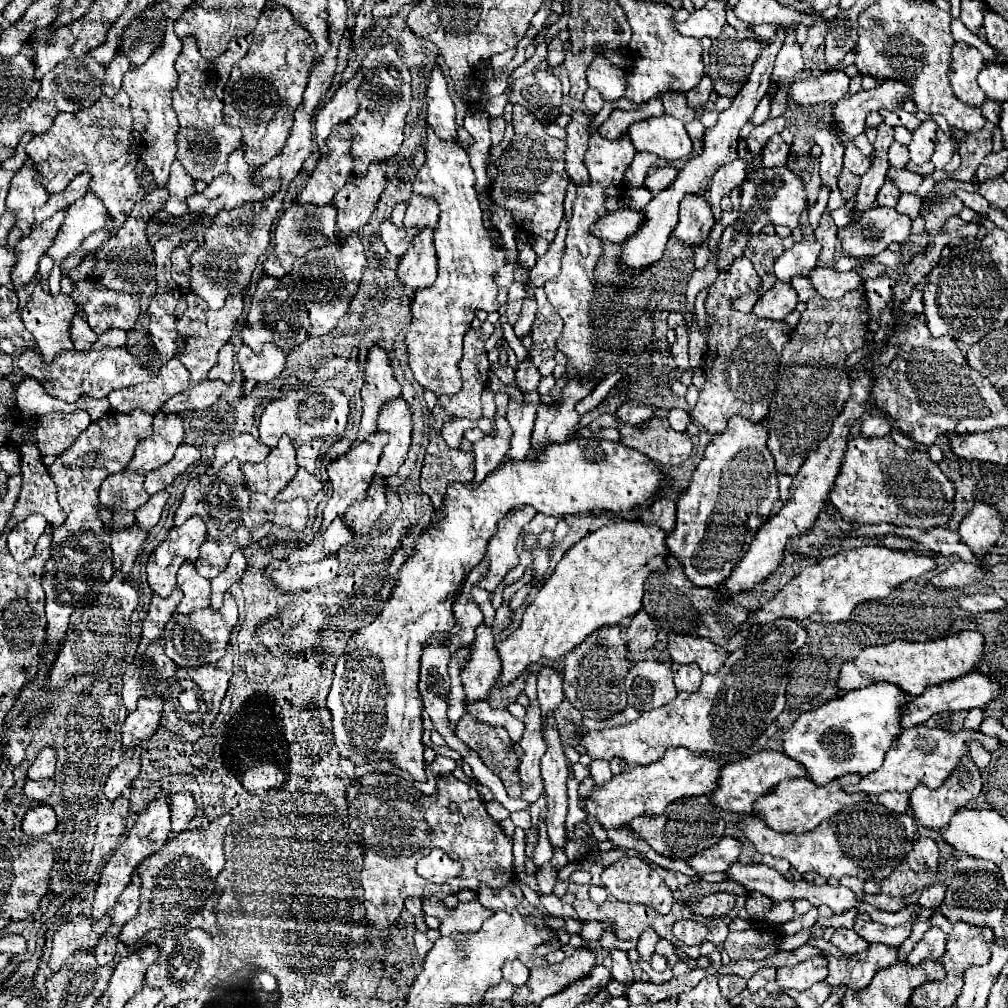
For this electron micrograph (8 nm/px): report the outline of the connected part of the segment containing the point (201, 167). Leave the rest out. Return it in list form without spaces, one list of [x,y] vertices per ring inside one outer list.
[[[186,36],[182,44],[182,52],[176,60],[178,86],[172,90],[172,102],[180,122],[180,132],[176,136],[176,158],[194,180],[204,180],[206,184],[210,184],[226,170],[228,156],[240,146],[240,130],[222,124],[222,100],[214,94],[214,68],[210,60],[204,60],[204,56],[200,56],[196,38]]]

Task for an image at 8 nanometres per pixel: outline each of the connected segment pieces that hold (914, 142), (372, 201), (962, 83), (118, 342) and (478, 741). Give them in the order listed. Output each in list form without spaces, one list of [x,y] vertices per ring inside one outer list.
[[[924,120],[924,124],[914,130],[908,150],[910,160],[915,164],[924,164],[930,160],[930,156],[934,152],[936,128],[938,128],[938,124],[934,120]]]
[[[370,164],[368,172],[354,182],[348,182],[334,196],[334,206],[338,210],[336,224],[340,236],[350,236],[358,232],[376,208],[376,202],[386,186],[386,172],[382,164]]]
[[[956,42],[952,48],[950,64],[950,84],[954,94],[970,106],[982,106],[984,92],[980,90],[976,76],[984,68],[984,58],[978,48],[972,48],[966,42]]]
[[[108,330],[102,336],[98,336],[98,340],[92,344],[94,350],[102,350],[102,348],[118,348],[126,344],[126,332],[124,330]]]
[[[464,714],[456,724],[456,736],[478,752],[482,762],[502,778],[506,788],[508,784],[520,782],[518,756],[514,754],[512,740],[504,728],[484,724],[472,714]]]

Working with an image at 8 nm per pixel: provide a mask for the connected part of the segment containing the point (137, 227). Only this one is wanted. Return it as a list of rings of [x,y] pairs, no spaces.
[[[154,188],[150,190],[130,212],[128,220],[124,222],[124,226],[120,228],[120,232],[104,242],[104,248],[100,248],[98,252],[98,266],[92,272],[92,276],[96,280],[100,280],[104,286],[108,284],[108,288],[116,288],[120,292],[128,292],[128,294],[144,294],[144,296],[152,296],[156,290],[156,264],[154,264],[154,254],[152,254],[152,246],[148,244],[148,236],[146,236],[146,220],[156,214],[164,202],[168,198],[168,188]]]

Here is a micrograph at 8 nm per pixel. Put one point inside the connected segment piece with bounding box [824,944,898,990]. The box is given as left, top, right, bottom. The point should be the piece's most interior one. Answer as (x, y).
(856, 971)

